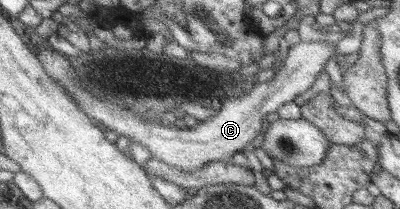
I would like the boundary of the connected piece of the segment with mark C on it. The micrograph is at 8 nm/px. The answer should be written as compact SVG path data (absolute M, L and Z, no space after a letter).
M316 39L308 43L299 42L291 45L286 56L283 57L282 67L278 68L272 79L248 86L248 90L239 97L225 99L220 109L204 123L198 123L192 128L178 129L164 127L158 120L138 119L134 112L110 100L99 100L90 95L88 90L80 87L78 76L74 75L66 58L50 48L46 42L37 42L39 51L35 57L40 62L44 74L65 91L86 118L90 118L96 124L102 124L105 130L112 131L117 136L138 143L148 151L148 157L157 159L174 169L178 168L184 173L192 173L211 161L228 162L234 153L241 152L254 137L262 132L260 123L267 113L274 113L281 105L292 102L295 95L306 91L320 74L324 64L330 58L336 58L334 55L336 46L329 45L326 41L319 43L319 39Z

